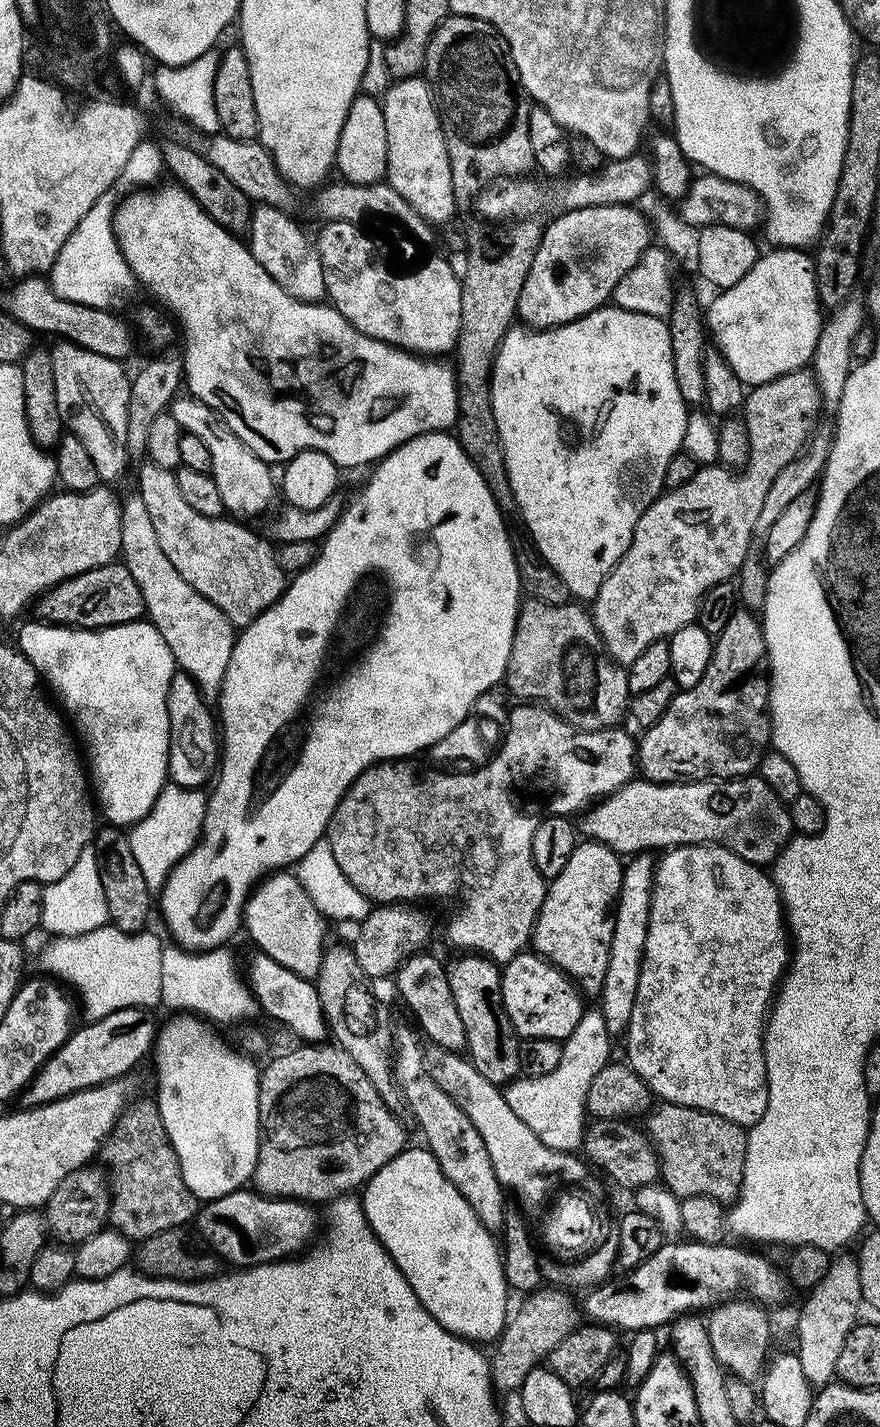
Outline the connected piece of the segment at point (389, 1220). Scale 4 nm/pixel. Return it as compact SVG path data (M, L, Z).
M412 1146L405 1147L403 1152L398 1153L393 1160L389 1160L388 1163L383 1164L381 1168L376 1171L370 1184L371 1187L374 1186L377 1190L372 1191L368 1199L363 1199L364 1216L367 1217L368 1224L371 1225L372 1232L378 1237L380 1244L390 1253L392 1261L402 1270L402 1274L407 1278L409 1286L414 1290L414 1294L420 1300L420 1305L422 1305L447 1332L469 1342L480 1342L476 1340L495 1341L502 1331L504 1331L505 1323L510 1316L510 1309L508 1310L510 1287L505 1280L504 1261L501 1253L498 1251L497 1237L493 1235L493 1233L488 1232L486 1226L482 1226L478 1214L474 1214L474 1210L466 1202L466 1198L462 1198L462 1194L449 1182L446 1178L446 1174L442 1174L442 1170L438 1166L434 1154L429 1152L427 1147L419 1147L420 1148L412 1148Z

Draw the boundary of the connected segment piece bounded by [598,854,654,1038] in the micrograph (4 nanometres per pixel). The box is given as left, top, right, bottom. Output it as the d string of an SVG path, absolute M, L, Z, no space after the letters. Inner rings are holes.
M637 854L624 865L620 897L616 903L616 921L610 946L610 962L606 962L606 982L598 997L598 1009L612 1038L623 1037L628 1030L630 1014L634 1014L634 998L638 998L638 978L642 974L642 958L646 950L646 930L652 905L651 855Z

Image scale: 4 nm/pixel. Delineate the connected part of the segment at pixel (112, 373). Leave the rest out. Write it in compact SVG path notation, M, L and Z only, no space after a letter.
M56 342L56 345L51 345L50 351L63 427L86 446L101 481L112 482L108 480L118 479L130 463L128 407L132 382L129 373L124 373L125 365L71 342Z

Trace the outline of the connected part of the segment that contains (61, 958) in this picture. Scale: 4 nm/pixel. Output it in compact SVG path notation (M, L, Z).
M106 923L103 926L101 926L101 928L99 928L98 930L90 930L86 934L78 934L77 936L58 936L58 937L49 939L49 941L50 941L49 944L46 945L45 948L42 949L40 952L40 964L42 967L45 968L46 971L48 971L45 973L47 973L49 977L55 978L57 981L63 982L65 985L67 985L69 989L74 990L74 992L76 988L77 993L75 992L75 995L78 997L78 1000L79 1000L78 995L80 995L80 1000L82 1003L84 1003L84 1012L86 1015L88 1015L85 1017L87 1017L89 1021L94 1021L94 1020L97 1020L98 1018L102 1018L106 1014L114 1014L114 1010L126 1010L127 1008L143 1008L145 1010L152 1010L152 1009L155 1009L155 1007L157 1007L157 1005L160 1004L160 995L162 994L162 954L164 953L165 945L163 943L160 944L159 938L156 937L154 933L150 932L150 930L143 930L138 932L123 932L122 930L116 927L113 927L111 923Z

